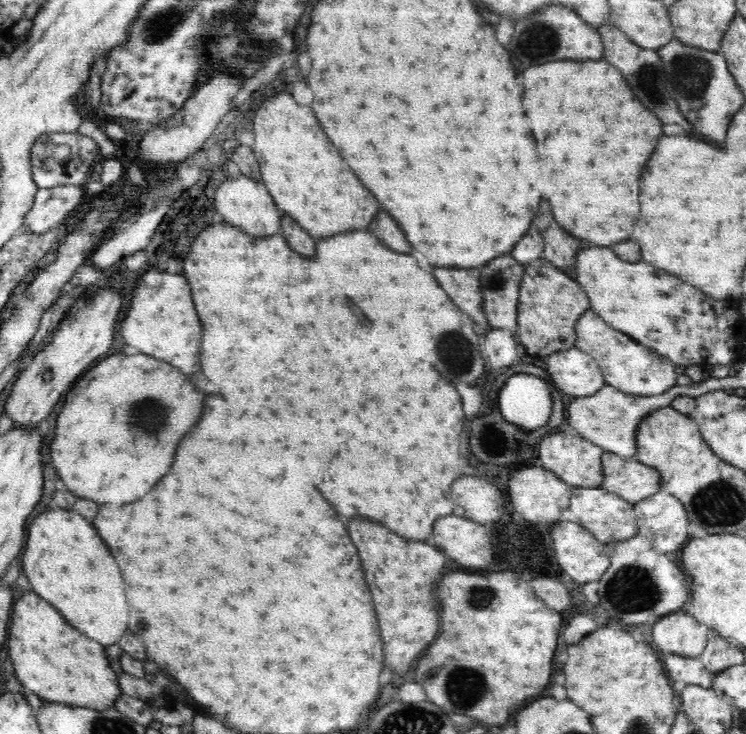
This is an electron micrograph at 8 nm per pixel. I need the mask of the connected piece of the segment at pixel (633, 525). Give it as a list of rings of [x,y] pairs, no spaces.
[[[574,487],[571,489],[569,501],[570,512],[576,516],[578,523],[587,528],[601,543],[606,544],[610,541],[626,540],[639,532],[633,505],[620,498],[617,494],[604,490],[602,487]]]

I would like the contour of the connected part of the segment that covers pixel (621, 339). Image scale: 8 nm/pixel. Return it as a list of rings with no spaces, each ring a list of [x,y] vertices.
[[[591,308],[586,309],[575,322],[576,347],[586,352],[598,364],[606,385],[617,388],[624,394],[634,396],[658,396],[676,385],[675,367],[668,357],[661,356],[639,344],[626,333],[614,329],[602,320]]]

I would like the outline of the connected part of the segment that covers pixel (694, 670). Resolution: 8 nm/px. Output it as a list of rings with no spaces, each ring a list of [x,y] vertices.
[[[667,653],[661,655],[661,661],[669,683],[675,692],[680,693],[680,690],[687,684],[711,688],[712,673],[703,667],[699,658]]]

